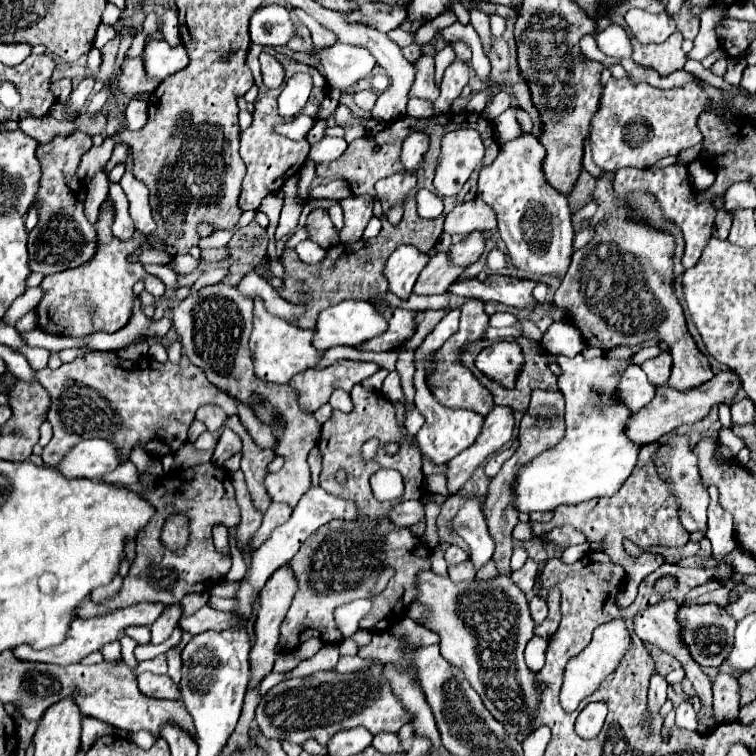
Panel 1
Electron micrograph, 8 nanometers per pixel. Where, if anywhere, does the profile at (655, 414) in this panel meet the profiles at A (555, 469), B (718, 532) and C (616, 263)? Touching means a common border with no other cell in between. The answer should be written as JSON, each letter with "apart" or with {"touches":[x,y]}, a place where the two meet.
{"A":{"touches":[626,433]},"B":"apart","C":{"touches":[691,388]}}

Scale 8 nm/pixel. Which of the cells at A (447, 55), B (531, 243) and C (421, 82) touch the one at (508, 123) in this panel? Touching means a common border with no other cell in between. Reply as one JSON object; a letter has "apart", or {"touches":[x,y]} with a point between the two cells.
{"A":"apart","B":{"touches":[513,138]},"C":"apart"}

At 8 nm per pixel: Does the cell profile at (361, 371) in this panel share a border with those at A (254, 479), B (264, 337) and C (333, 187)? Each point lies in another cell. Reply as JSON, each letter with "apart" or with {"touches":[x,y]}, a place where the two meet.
{"A":"apart","B":{"touches":[299,372]},"C":"apart"}

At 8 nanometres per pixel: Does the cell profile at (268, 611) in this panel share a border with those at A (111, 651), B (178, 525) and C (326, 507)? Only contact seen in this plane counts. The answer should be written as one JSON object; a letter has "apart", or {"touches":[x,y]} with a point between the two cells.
{"A":"apart","B":"apart","C":{"touches":[268,579]}}

